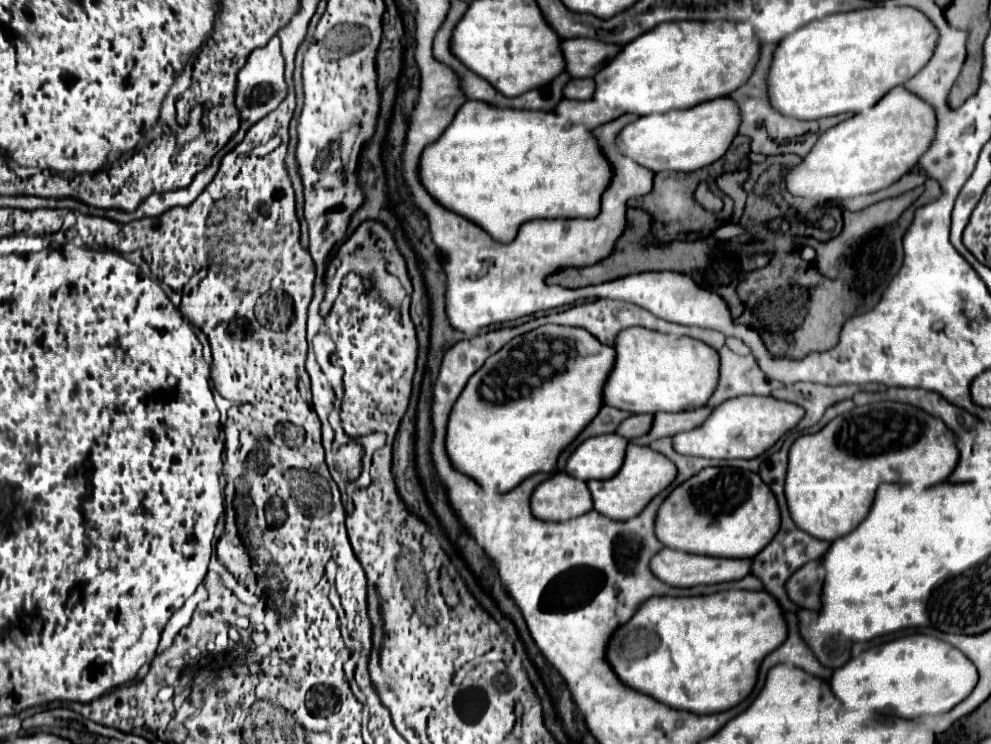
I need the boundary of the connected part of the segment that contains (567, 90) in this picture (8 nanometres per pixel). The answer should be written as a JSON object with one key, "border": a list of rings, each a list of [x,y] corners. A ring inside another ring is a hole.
{"border":[[[582,78],[582,80],[570,80],[562,88],[562,94],[564,98],[570,98],[570,100],[590,100],[592,90],[594,90],[592,78]]]}

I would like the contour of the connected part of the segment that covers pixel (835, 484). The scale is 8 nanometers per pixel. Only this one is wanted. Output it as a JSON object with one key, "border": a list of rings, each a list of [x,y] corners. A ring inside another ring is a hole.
{"border":[[[900,402],[858,406],[836,416],[820,432],[794,440],[784,484],[790,518],[810,536],[832,542],[864,520],[872,494],[882,482],[936,486],[954,470],[956,458],[952,432],[938,418]]]}

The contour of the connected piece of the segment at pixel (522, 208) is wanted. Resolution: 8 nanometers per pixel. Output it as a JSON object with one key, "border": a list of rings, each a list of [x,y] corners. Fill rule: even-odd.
{"border":[[[464,102],[444,134],[424,148],[418,164],[418,180],[440,206],[474,222],[502,244],[512,242],[520,224],[528,220],[594,218],[610,174],[592,132],[584,126],[566,126],[554,112],[500,110],[482,102]]]}

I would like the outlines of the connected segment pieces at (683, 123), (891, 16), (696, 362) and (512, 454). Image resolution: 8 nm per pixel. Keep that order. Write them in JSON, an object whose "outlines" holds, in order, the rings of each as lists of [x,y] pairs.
{"outlines":[[[[720,98],[702,102],[688,110],[642,116],[636,122],[624,126],[616,134],[614,142],[626,158],[652,172],[692,172],[724,156],[738,132],[738,124],[740,114],[736,114],[736,106],[732,106],[732,102],[728,102],[726,98]]],[[[874,6],[814,20],[784,36],[776,46],[766,78],[768,102],[782,116],[796,120],[818,120],[842,112],[862,112],[874,106],[888,90],[912,78],[932,56],[936,40],[938,32],[932,22],[922,12],[906,6]]],[[[628,328],[616,336],[614,350],[616,360],[602,390],[606,406],[630,414],[684,412],[704,406],[716,388],[718,354],[700,340]]],[[[548,324],[548,326],[542,326],[538,330],[532,330],[524,336],[510,340],[502,350],[492,354],[484,362],[484,366],[468,380],[466,388],[462,390],[462,394],[458,396],[458,400],[452,406],[452,412],[448,418],[448,428],[446,428],[446,454],[450,458],[452,468],[458,470],[460,474],[472,478],[482,490],[496,492],[496,494],[504,494],[504,492],[512,490],[524,478],[528,478],[536,472],[554,472],[556,460],[558,460],[558,454],[562,452],[562,448],[566,448],[576,438],[576,434],[580,434],[580,430],[584,430],[584,426],[592,420],[592,414],[596,414],[596,410],[600,410],[600,382],[604,382],[604,374],[608,374],[608,366],[612,366],[612,346],[604,346],[604,344],[596,342],[596,338],[592,338],[592,334],[588,334],[586,330],[580,330],[580,328]]]]}

